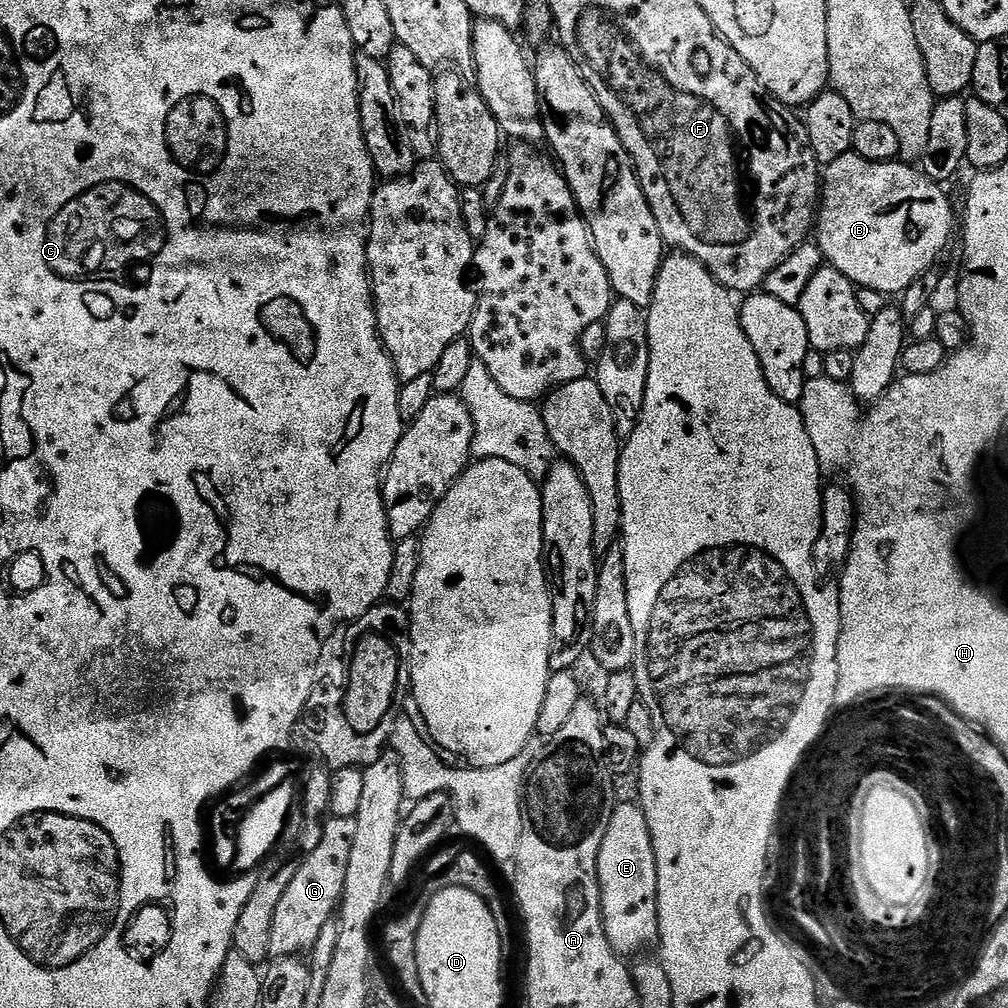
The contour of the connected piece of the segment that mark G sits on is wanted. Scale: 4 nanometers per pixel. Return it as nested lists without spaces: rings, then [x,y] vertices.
[[[355,815],[336,816],[324,820],[322,834],[316,840],[317,849],[306,856],[303,870],[296,869],[294,878],[278,910],[274,910],[274,923],[270,926],[270,957],[299,957],[307,953],[318,942],[322,926],[333,919],[339,909],[340,898],[344,894],[346,866],[350,866],[350,850],[354,846],[354,834],[358,834],[358,822]]]

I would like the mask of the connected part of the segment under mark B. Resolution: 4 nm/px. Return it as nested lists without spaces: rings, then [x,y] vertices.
[[[851,151],[842,154],[842,158],[834,158],[834,162],[826,165],[822,172],[822,191],[818,201],[818,219],[814,224],[814,240],[820,245],[820,252],[825,261],[831,267],[844,275],[857,288],[869,288],[878,290],[885,294],[902,294],[914,283],[919,276],[926,275],[927,272],[933,271],[937,267],[936,259],[943,254],[948,248],[948,243],[952,240],[952,231],[957,231],[958,216],[952,213],[952,204],[948,201],[948,196],[943,192],[941,185],[937,181],[931,180],[924,175],[919,167],[913,166],[908,162],[870,162],[862,158],[857,152]]]

